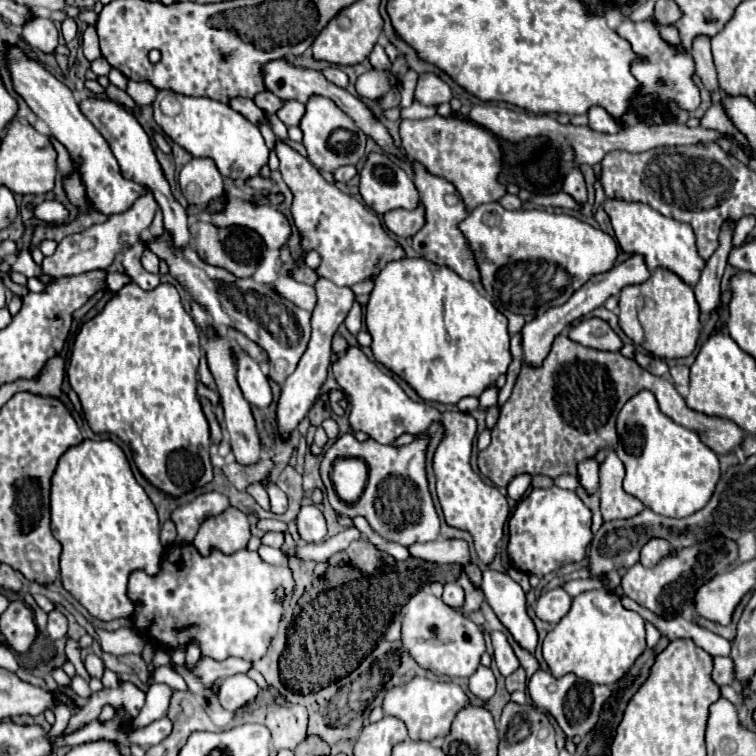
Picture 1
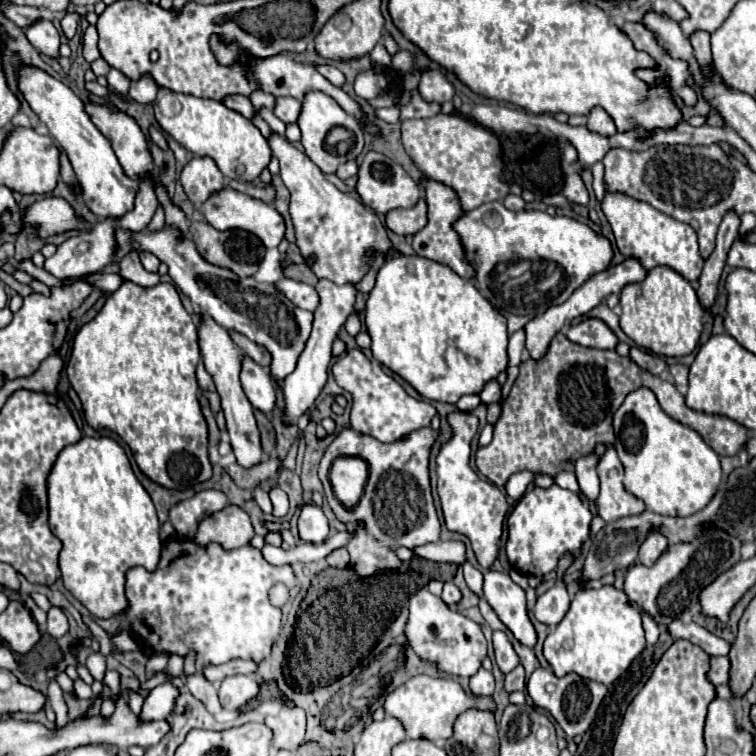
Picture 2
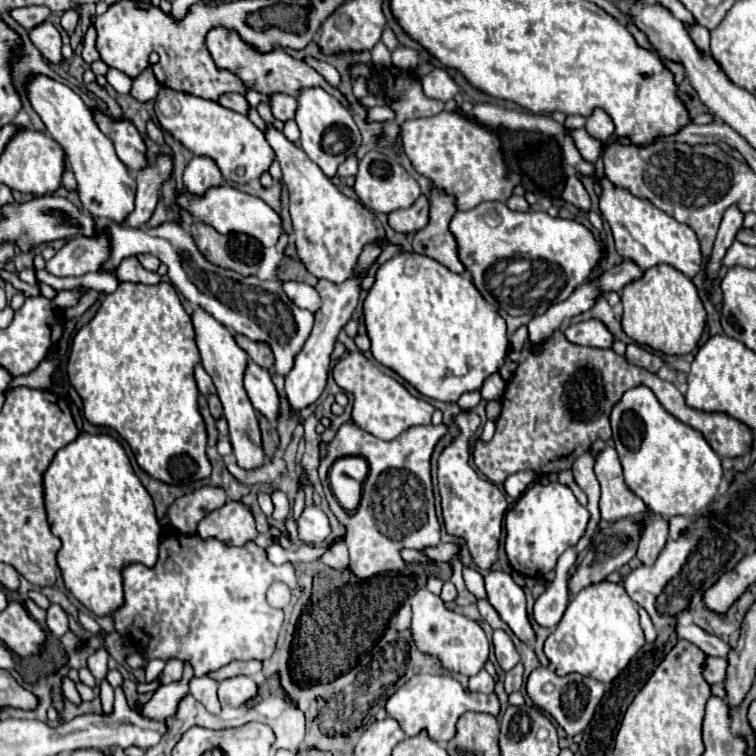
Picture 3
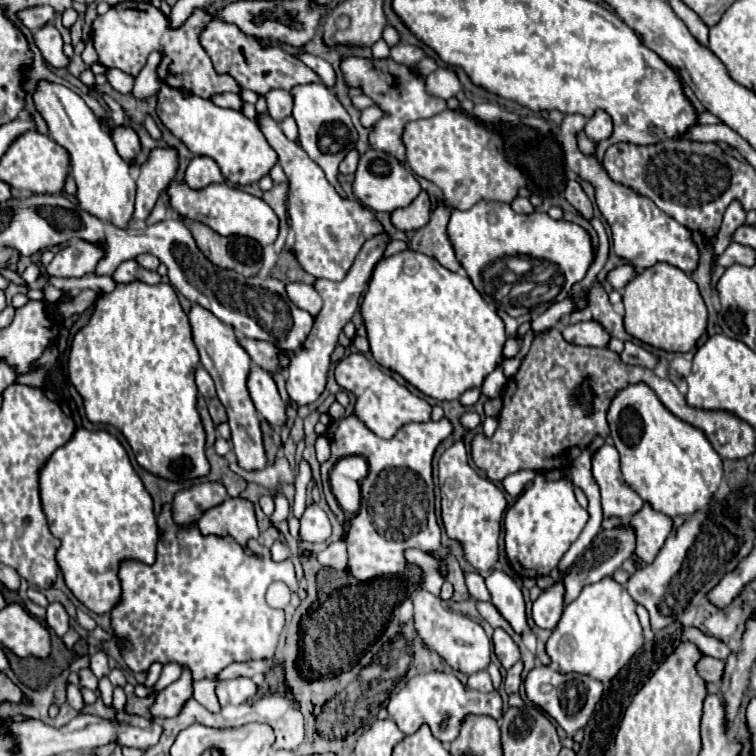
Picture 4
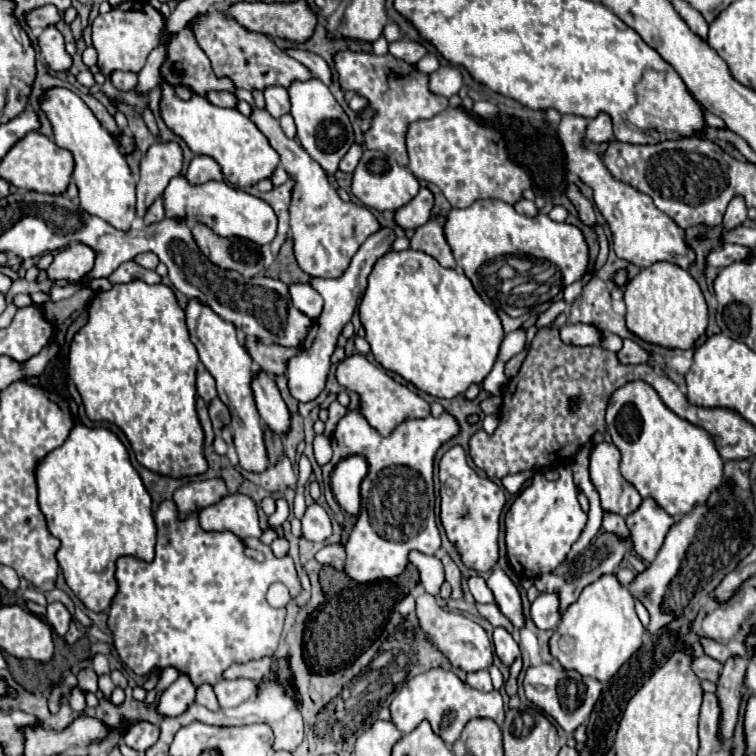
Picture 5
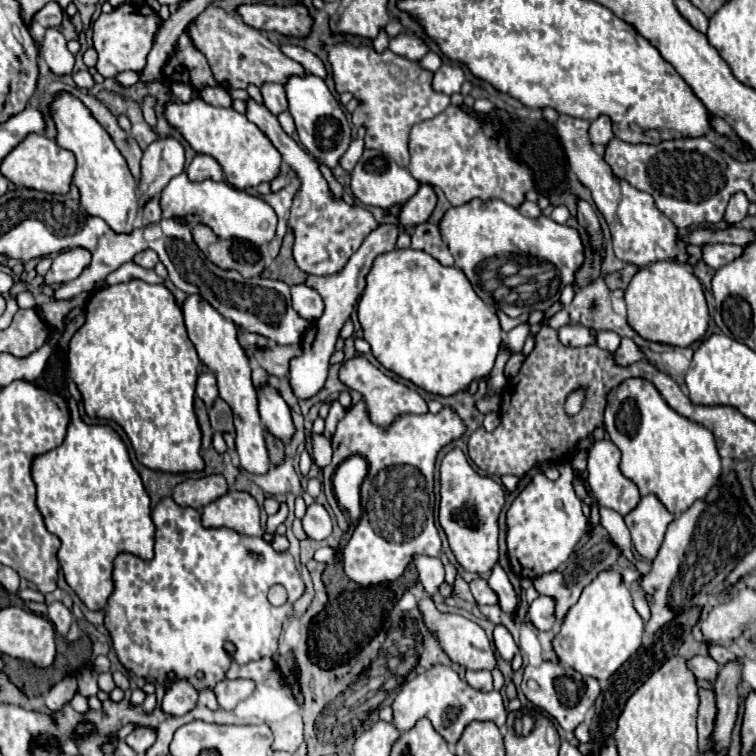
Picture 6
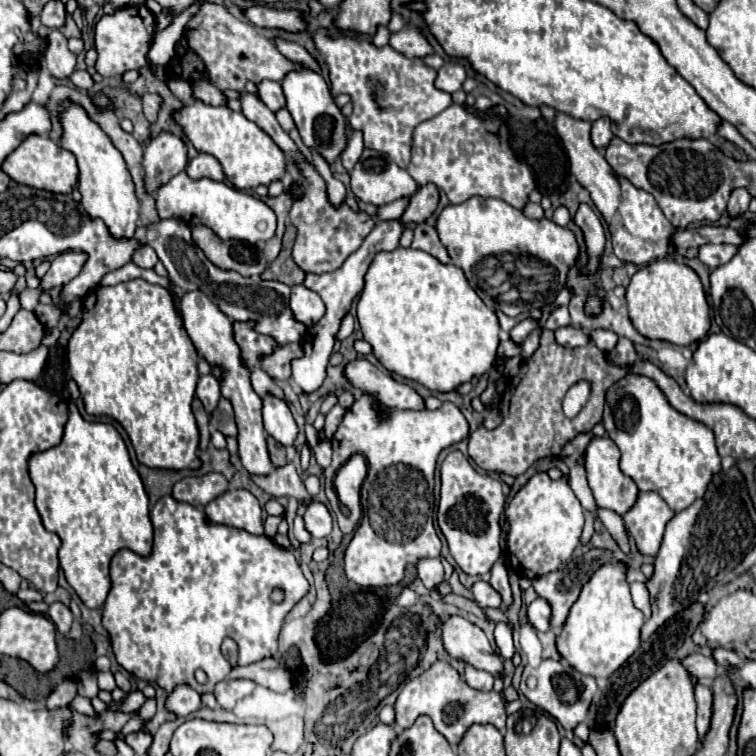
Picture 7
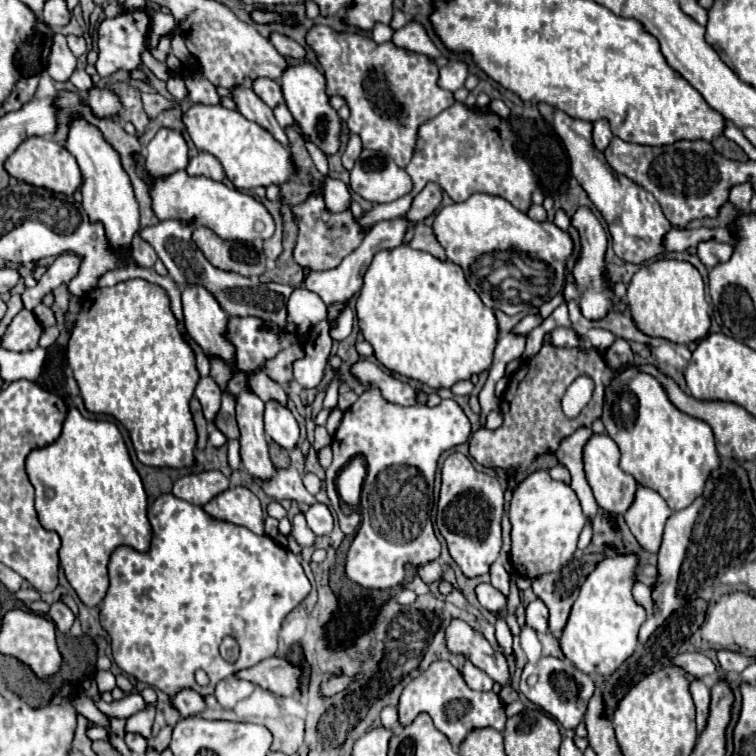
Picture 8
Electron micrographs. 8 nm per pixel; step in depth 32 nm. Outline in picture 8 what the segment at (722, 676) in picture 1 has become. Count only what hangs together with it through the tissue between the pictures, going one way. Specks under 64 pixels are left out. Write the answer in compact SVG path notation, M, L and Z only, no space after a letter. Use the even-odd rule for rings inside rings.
M702 652L676 654L676 656L672 656L670 664L682 668L684 672L692 674L694 678L706 678L706 676L714 676L714 674L716 674L714 662L712 662L708 656L704 656Z

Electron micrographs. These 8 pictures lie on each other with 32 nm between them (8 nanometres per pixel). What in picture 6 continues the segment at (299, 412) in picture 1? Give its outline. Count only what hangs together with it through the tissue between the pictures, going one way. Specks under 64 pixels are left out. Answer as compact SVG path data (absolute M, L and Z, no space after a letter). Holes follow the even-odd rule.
M378 224L378 228L368 234L368 238L362 242L362 246L350 256L348 264L340 272L336 272L336 276L308 276L306 278L306 286L310 286L312 290L316 290L322 296L326 310L324 310L322 318L316 320L306 330L304 340L302 340L302 356L292 358L292 362L290 362L290 376L288 378L290 378L292 390L298 398L310 398L310 396L318 394L318 390L324 386L326 374L328 374L328 360L334 352L338 332L344 326L344 322L350 318L354 304L366 286L366 274L370 272L370 266L378 254L390 252L396 248L396 240L398 240L398 226L396 224Z

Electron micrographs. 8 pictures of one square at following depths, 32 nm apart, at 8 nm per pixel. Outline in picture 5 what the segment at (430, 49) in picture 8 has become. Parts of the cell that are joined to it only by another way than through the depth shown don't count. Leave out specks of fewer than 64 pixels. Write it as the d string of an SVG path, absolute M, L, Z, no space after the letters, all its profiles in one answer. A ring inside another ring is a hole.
M396 40L390 44L390 54L396 56L398 60L406 60L410 64L416 64L424 54L426 54L426 48L418 42L412 42L412 40Z

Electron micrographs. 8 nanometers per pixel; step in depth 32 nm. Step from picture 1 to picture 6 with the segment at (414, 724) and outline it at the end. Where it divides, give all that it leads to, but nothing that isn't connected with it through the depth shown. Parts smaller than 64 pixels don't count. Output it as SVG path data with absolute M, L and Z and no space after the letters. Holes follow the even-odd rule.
M436 664L428 672L422 672L420 676L408 680L402 686L400 694L396 696L392 710L394 710L394 726L400 732L410 730L424 716L430 718L434 730L450 744L452 750L454 750L456 742L460 740L464 728L470 722L492 720L498 728L502 728L506 722L506 710L504 710L504 702L502 702L500 692L496 692L496 690L492 690L492 692L474 690L450 666L444 666L444 664Z

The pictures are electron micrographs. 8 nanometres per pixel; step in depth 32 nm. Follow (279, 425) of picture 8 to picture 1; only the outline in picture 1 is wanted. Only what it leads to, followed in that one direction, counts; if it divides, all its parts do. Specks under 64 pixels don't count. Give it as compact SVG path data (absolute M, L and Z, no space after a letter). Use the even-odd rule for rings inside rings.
M236 350L238 384L244 398L256 408L268 408L272 404L272 388L268 376L260 370L258 362L242 350Z

